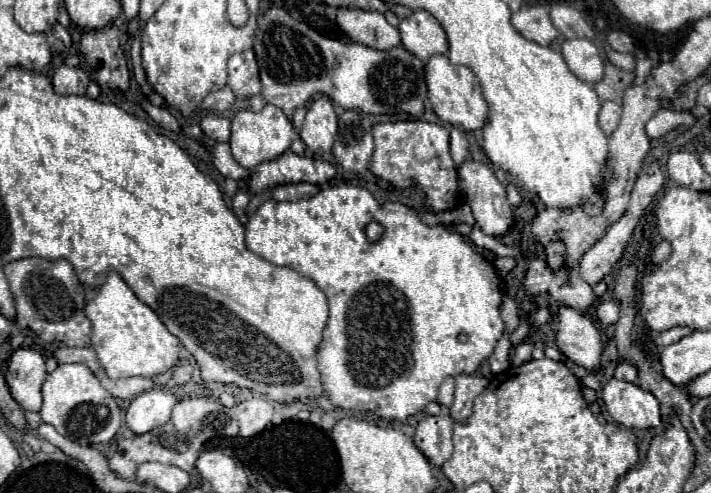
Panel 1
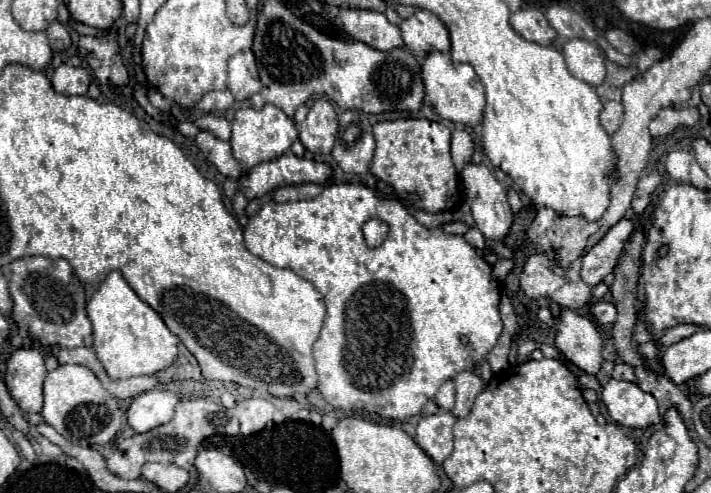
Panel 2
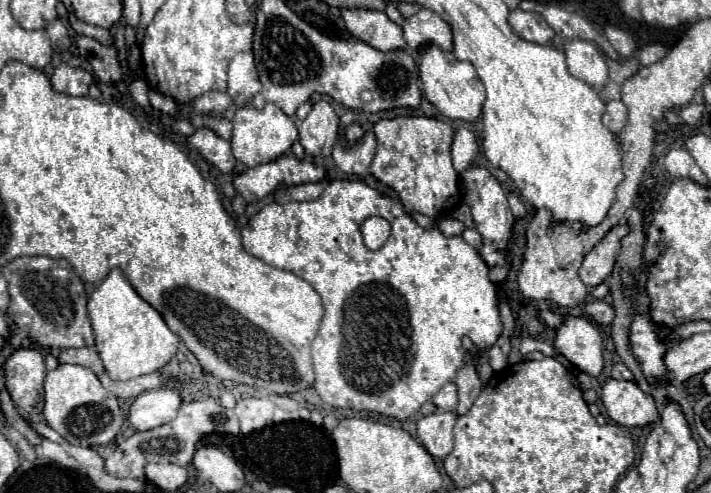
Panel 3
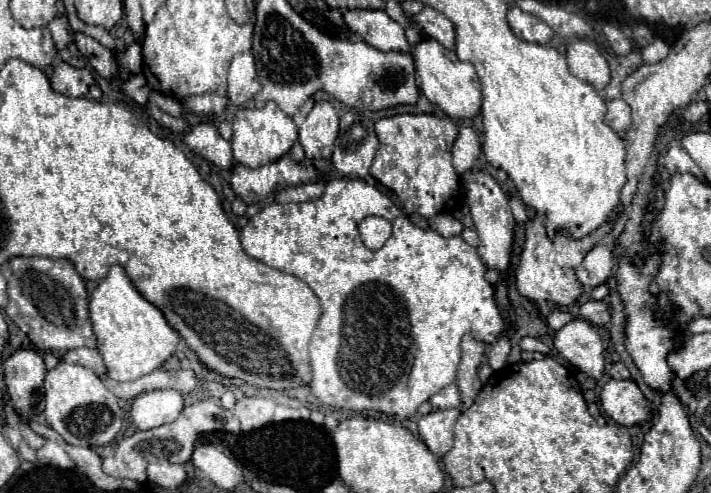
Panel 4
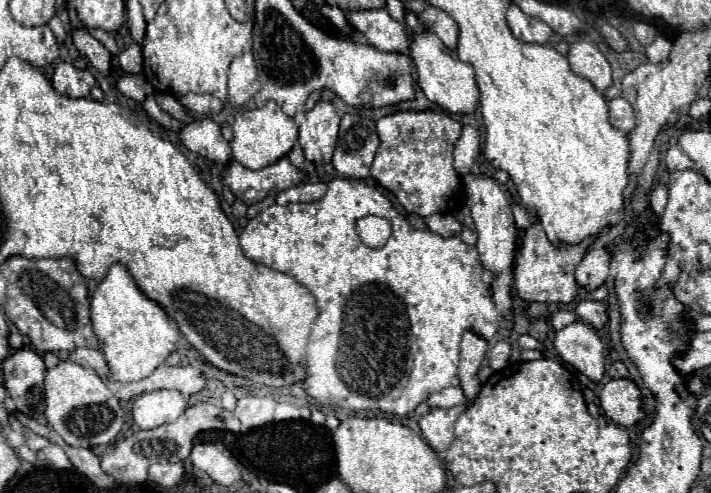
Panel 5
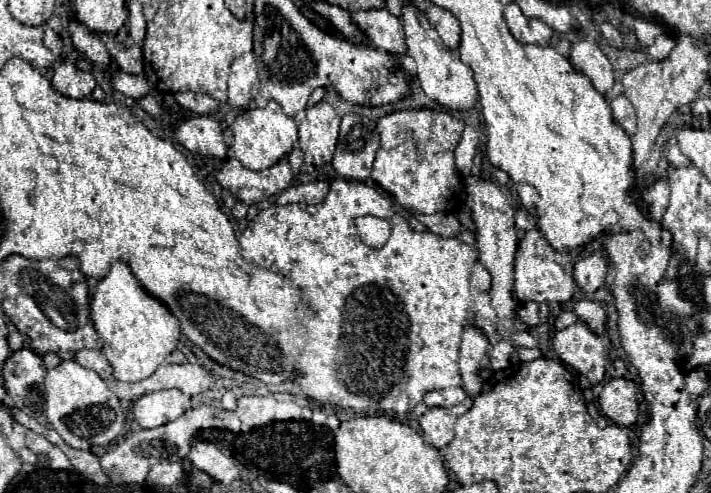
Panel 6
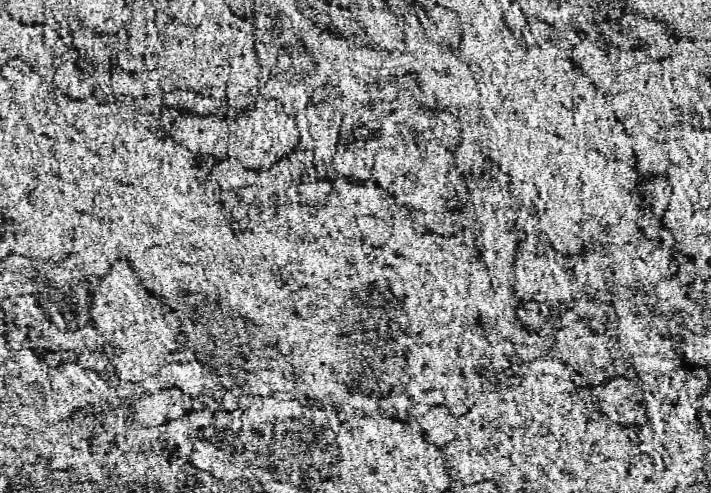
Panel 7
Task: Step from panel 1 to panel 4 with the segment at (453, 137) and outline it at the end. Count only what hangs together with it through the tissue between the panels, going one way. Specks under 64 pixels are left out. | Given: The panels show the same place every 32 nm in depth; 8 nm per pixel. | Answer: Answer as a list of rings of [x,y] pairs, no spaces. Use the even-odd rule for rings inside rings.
[[[464,126],[456,138],[456,144],[452,148],[452,156],[454,156],[454,168],[458,174],[466,174],[474,160],[480,154],[480,140],[474,128]]]

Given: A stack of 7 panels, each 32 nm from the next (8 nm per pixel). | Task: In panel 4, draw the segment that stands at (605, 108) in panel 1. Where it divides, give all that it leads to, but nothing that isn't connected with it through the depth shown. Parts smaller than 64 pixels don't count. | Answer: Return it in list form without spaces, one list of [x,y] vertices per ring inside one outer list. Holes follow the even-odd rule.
[[[610,100],[608,102],[608,114],[606,114],[606,122],[616,130],[616,132],[626,132],[632,126],[632,110],[630,106],[622,100]]]

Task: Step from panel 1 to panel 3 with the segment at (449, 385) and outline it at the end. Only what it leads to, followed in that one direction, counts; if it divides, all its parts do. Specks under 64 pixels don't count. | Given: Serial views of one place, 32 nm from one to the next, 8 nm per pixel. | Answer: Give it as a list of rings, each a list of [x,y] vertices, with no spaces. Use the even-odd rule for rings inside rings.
[[[446,384],[440,388],[440,392],[432,398],[432,402],[436,404],[438,410],[452,410],[456,408],[458,404],[458,390],[456,390],[456,384]]]

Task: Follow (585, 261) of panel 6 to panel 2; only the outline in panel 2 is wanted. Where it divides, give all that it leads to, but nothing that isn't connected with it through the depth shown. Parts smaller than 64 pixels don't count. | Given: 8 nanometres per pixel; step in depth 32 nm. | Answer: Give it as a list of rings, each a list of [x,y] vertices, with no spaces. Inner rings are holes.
[[[624,218],[620,220],[616,226],[612,226],[606,236],[582,258],[582,270],[580,270],[580,278],[588,284],[588,286],[596,286],[600,284],[616,266],[618,256],[622,252],[622,244],[624,240],[630,236],[630,232],[634,230],[634,224]]]

